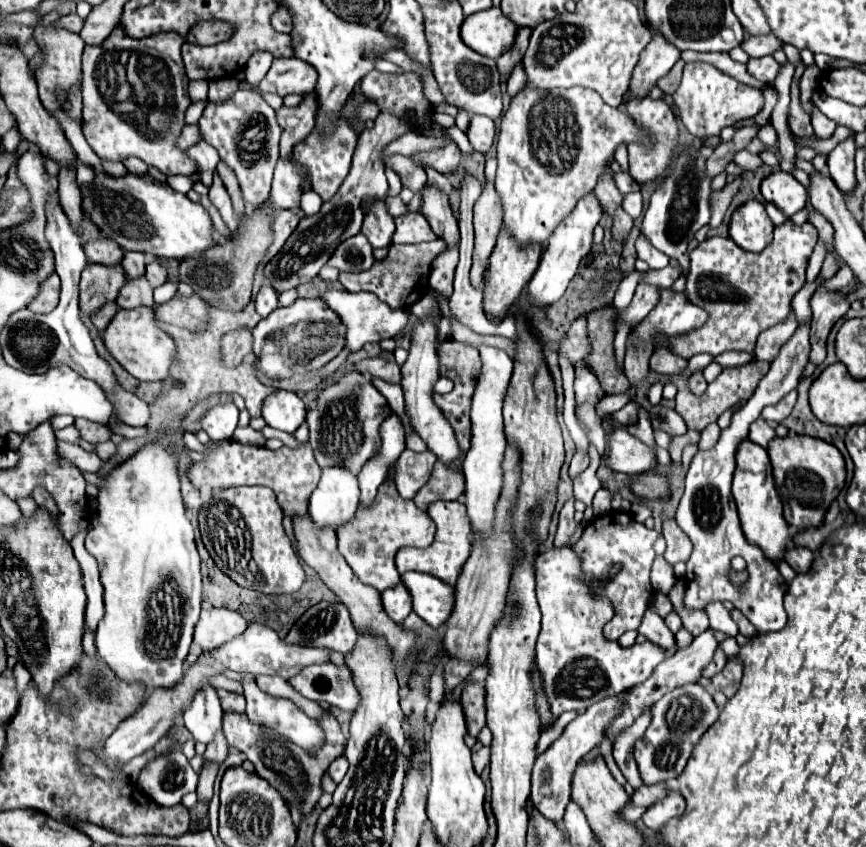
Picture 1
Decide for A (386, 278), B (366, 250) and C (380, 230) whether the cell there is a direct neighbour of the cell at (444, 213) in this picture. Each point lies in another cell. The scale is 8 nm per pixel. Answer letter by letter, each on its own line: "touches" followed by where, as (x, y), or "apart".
A: touches (442, 239)
B: apart
C: apart

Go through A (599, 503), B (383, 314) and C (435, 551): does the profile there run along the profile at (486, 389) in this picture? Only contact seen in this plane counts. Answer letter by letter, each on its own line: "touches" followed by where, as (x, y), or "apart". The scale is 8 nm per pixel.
A: apart
B: apart
C: touches (468, 516)

